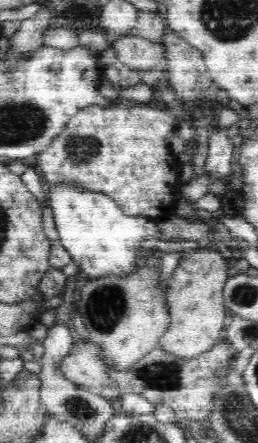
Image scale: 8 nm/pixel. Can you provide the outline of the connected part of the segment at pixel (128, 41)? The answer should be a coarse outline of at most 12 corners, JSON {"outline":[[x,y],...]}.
{"outline":[[135,35],[111,40],[118,62],[146,72],[165,58],[162,43]]}

